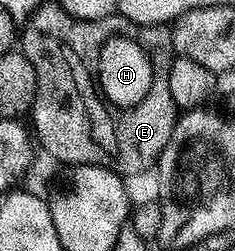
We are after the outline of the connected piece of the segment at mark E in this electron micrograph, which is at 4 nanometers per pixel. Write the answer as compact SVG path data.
M149 28L144 31L143 42L146 47L152 48L153 83L147 96L143 97L138 106L134 106L134 112L125 116L121 124L121 175L141 174L145 169L156 163L157 157L167 148L167 140L171 140L171 132L175 128L179 111L175 100L171 100L171 88L169 87L169 64L175 57L173 49L173 35L165 28Z

